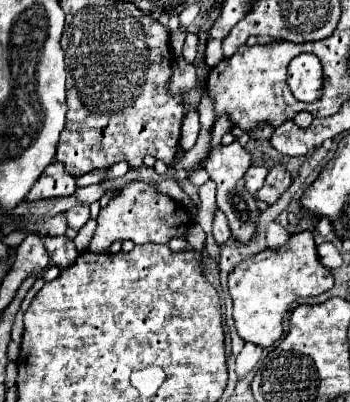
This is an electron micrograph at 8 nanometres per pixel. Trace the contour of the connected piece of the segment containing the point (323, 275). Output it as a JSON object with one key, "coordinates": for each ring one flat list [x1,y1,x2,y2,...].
{"coordinates":[[313,232,293,234,281,248,263,250,263,252,255,254,253,258,247,258,247,262,241,262,229,274,229,294,231,294,231,300,233,300,235,330,245,342,251,342,251,344,257,344,261,348,267,348,267,346,271,346,273,342,277,342,281,338,281,334,283,334,283,316,285,316,287,306,291,302,295,302,297,298,305,298,305,296,319,296,325,290,329,290,331,286,333,286,333,276,319,262,317,246,313,242]]}

